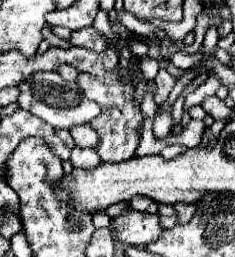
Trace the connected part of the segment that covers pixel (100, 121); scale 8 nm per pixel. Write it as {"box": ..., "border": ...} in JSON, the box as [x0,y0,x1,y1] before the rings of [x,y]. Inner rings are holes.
{"box":[76,52,144,163],"border":[[[130,52],[120,54],[122,80],[86,76],[86,74],[78,74],[78,80],[76,80],[78,88],[82,88],[86,98],[94,100],[102,108],[102,114],[98,118],[94,118],[94,124],[92,124],[92,128],[100,136],[100,146],[96,148],[96,152],[100,154],[102,162],[118,163],[132,158],[138,148],[138,142],[140,142],[140,130],[142,130],[144,116],[142,116],[140,108],[134,104],[134,86],[132,86],[130,74],[128,74],[128,64],[130,64]]]}

